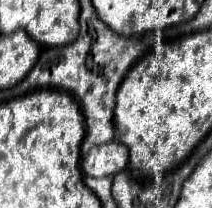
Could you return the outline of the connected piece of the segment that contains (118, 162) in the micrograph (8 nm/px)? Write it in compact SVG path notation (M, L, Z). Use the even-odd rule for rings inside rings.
M111 142L107 146L97 146L81 160L81 168L87 176L103 178L103 176L115 176L127 168L129 152L127 146L119 142Z

